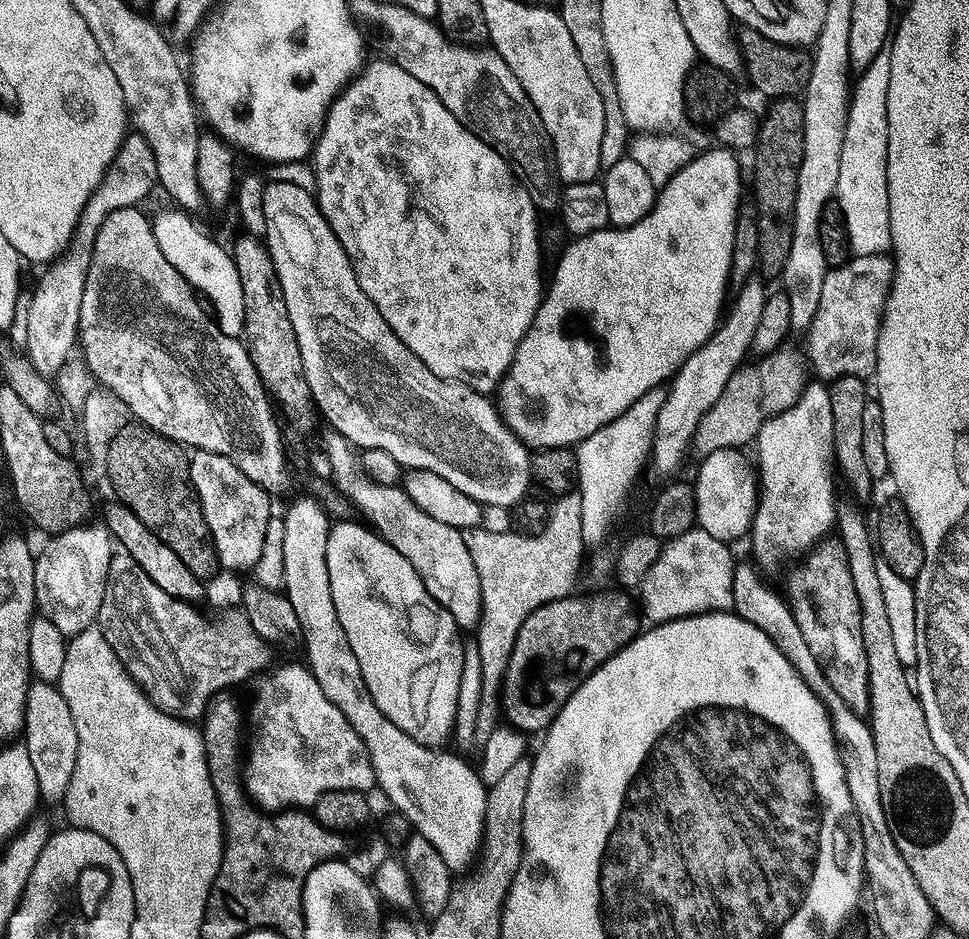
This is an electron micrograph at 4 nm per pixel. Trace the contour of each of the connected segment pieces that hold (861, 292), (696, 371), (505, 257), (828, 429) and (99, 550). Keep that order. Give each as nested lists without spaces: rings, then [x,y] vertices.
[[[886,254],[855,255],[842,266],[829,268],[818,310],[806,329],[808,360],[821,381],[831,382],[838,376],[868,378],[875,373],[880,323],[895,276],[895,261]]]
[[[753,276],[739,287],[733,304],[731,301],[721,324],[711,338],[683,363],[669,381],[665,400],[657,416],[650,455],[651,463],[656,464],[658,473],[672,474],[681,466],[685,454],[689,453],[698,422],[721,396],[726,382],[743,365],[748,358],[747,354],[751,353],[754,334],[768,295],[759,279]]]
[[[369,59],[328,108],[324,124],[316,137],[316,147],[312,149],[310,157],[312,172],[316,175],[316,206],[326,218],[330,230],[334,230],[342,250],[346,250],[354,274],[362,290],[366,290],[366,298],[370,298],[370,302],[378,306],[390,330],[394,330],[394,334],[402,338],[405,346],[431,372],[438,374],[438,378],[455,380],[458,384],[471,387],[475,392],[495,393],[540,308],[542,284],[540,288],[540,236],[536,233],[538,209],[532,203],[532,195],[527,187],[518,182],[512,165],[496,153],[493,145],[487,140],[481,140],[465,124],[458,122],[458,118],[454,118],[454,114],[450,114],[450,110],[442,106],[438,94],[418,82],[414,74],[402,70],[402,66],[392,60],[379,59]]]
[[[809,383],[798,399],[787,410],[778,413],[777,416],[769,416],[768,421],[764,423],[762,430],[754,441],[754,449],[756,448],[757,456],[755,456],[755,459],[758,461],[758,503],[756,506],[756,518],[753,520],[750,529],[750,541],[752,540],[752,552],[756,555],[754,557],[755,563],[760,566],[763,566],[763,564],[776,564],[783,556],[792,556],[795,552],[800,552],[799,554],[807,553],[813,545],[825,539],[833,531],[836,522],[838,497],[836,497],[835,490],[832,489],[832,472],[834,476],[834,457],[832,454],[832,447],[834,446],[834,414],[830,410],[828,388],[823,383],[815,383]]]
[[[81,523],[53,535],[36,556],[34,590],[39,615],[46,617],[66,638],[87,632],[97,623],[106,590],[107,571],[114,555],[114,540],[103,523]]]

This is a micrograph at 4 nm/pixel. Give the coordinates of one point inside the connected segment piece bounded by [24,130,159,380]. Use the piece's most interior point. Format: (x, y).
(53, 315)

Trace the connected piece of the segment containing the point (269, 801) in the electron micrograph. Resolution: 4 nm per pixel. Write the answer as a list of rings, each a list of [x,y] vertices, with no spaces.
[[[303,663],[273,667],[272,676],[260,684],[256,701],[246,712],[246,771],[242,776],[244,791],[252,797],[253,804],[270,812],[281,810],[308,810],[316,800],[330,790],[352,789],[369,793],[375,789],[376,775],[365,743],[345,715],[322,694],[322,686]]]

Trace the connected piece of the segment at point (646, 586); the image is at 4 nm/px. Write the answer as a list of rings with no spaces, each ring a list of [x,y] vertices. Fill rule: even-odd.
[[[693,526],[688,532],[678,537],[669,539],[663,545],[658,554],[658,560],[654,566],[650,566],[650,574],[639,586],[639,603],[642,605],[642,612],[652,619],[652,622],[659,621],[660,616],[660,592],[680,592],[672,596],[668,604],[673,608],[673,613],[699,614],[712,610],[728,610],[732,607],[732,569],[734,559],[728,553],[729,545],[723,540],[714,538],[703,532],[698,526]]]

